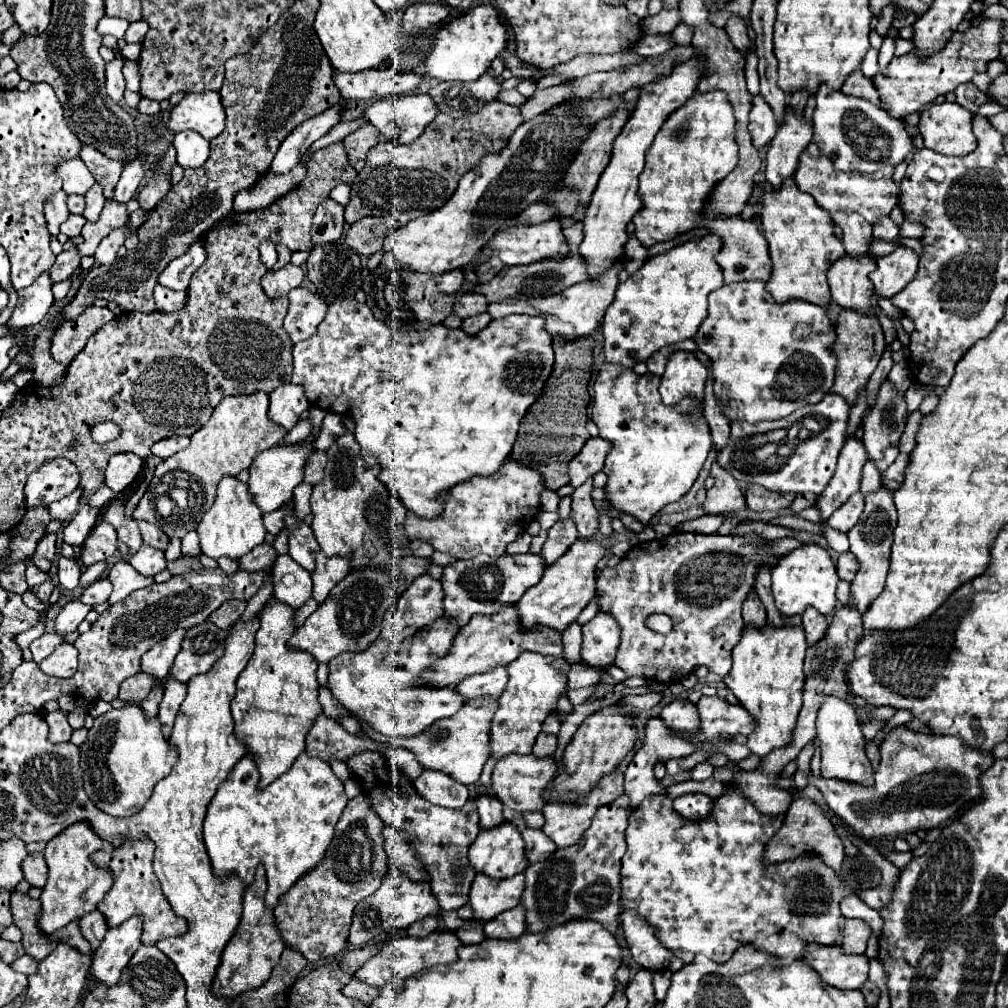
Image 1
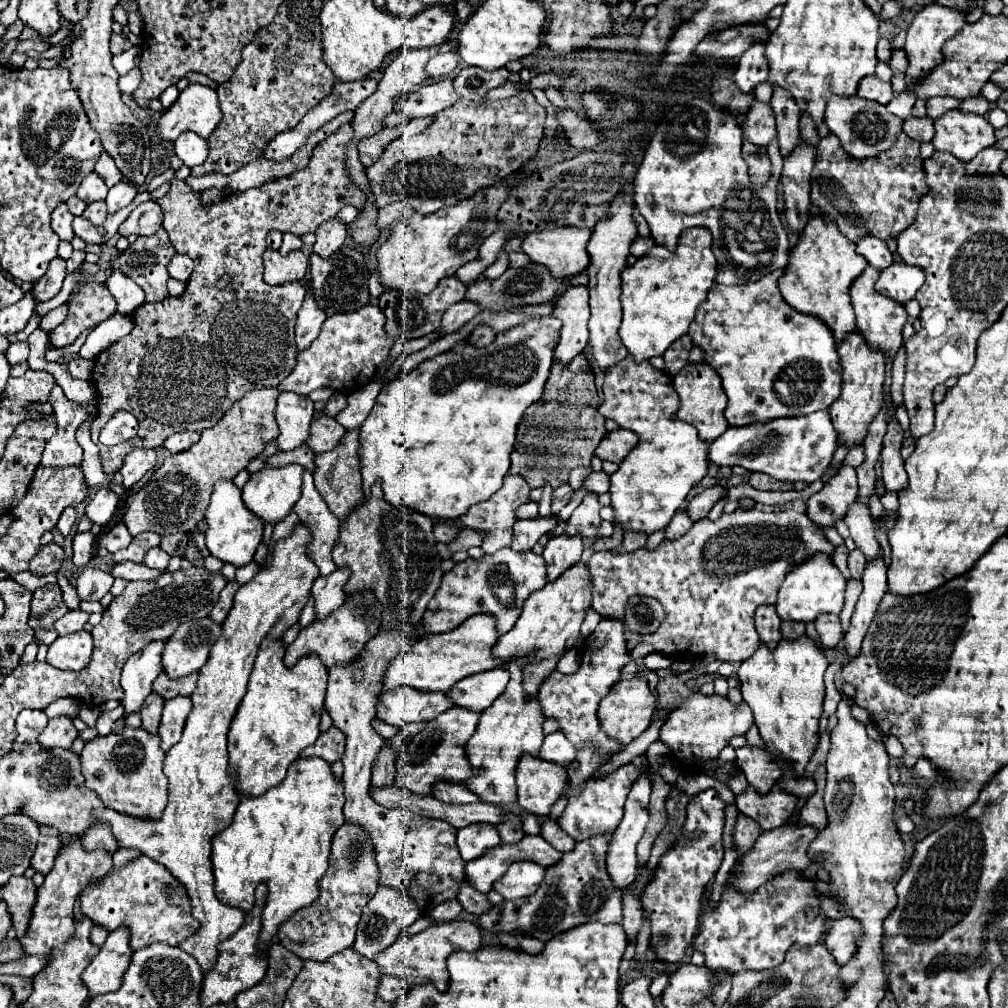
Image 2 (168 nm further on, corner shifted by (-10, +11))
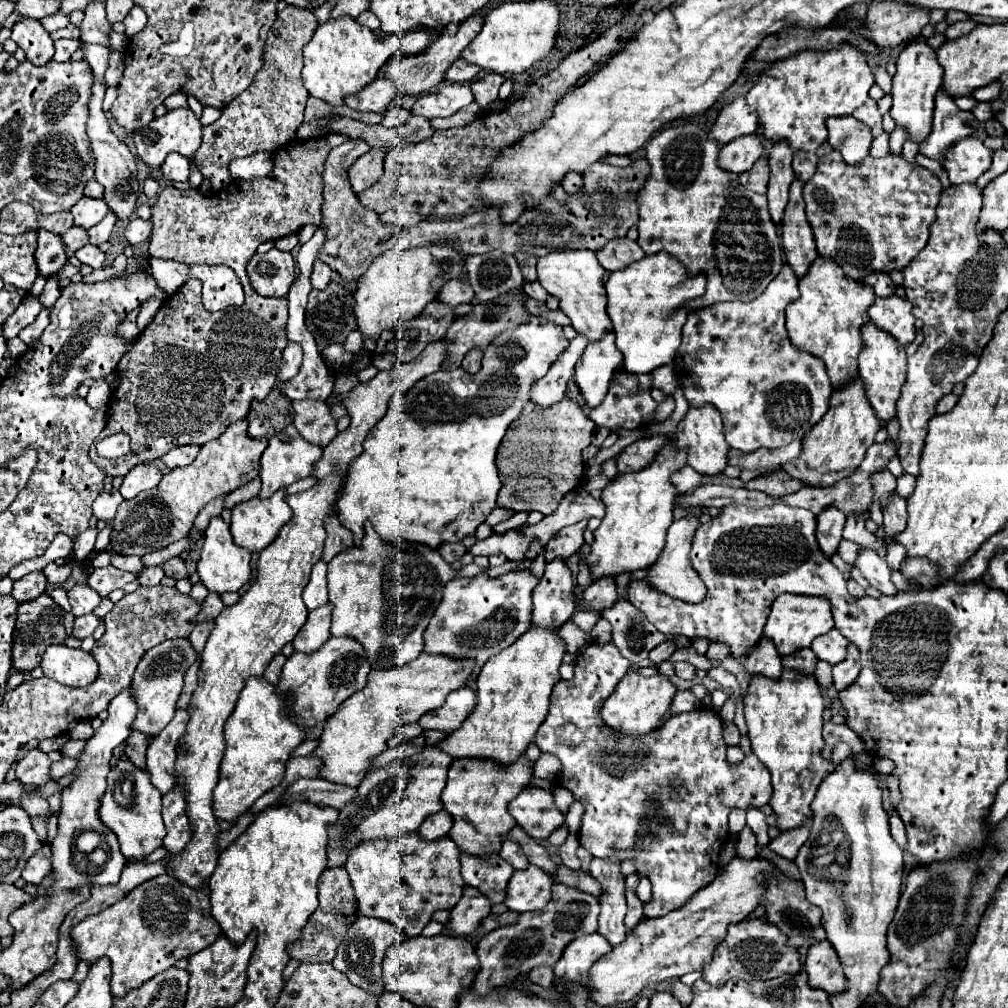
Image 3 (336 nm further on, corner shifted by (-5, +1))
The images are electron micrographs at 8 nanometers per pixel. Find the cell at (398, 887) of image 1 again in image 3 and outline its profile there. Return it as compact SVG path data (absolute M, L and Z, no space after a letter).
M358 917L356 923L348 929L344 943L340 943L336 959L332 961L332 965L338 971L346 973L348 979L352 979L354 985L380 995L382 993L382 981L380 979L382 979L384 953L392 943L398 943L398 941L404 941L404 939L406 939L406 935L396 925L392 925L388 921L382 921L378 917Z

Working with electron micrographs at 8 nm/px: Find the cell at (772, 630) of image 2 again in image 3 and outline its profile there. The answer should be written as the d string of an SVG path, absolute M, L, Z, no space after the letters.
M762 637L758 641L758 645L746 657L746 669L750 675L764 675L764 677L772 677L772 679L780 677L782 663L780 663L776 645L770 639Z

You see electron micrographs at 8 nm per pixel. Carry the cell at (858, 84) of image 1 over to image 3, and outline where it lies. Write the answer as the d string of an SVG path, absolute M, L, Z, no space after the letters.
M868 97L868 101L864 105L860 105L852 115L856 119L860 119L862 123L866 123L872 129L874 137L878 137L884 131L882 129L882 115L878 113L878 105L876 105L876 101L872 97Z

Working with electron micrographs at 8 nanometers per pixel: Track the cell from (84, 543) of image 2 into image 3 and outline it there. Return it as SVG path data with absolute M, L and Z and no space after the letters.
M86 529L84 533L80 533L80 537L74 539L74 559L76 561L84 561L90 555L96 543L96 535L98 535L98 529Z

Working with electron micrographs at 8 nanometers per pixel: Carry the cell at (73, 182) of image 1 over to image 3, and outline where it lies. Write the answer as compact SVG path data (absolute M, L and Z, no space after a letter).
M82 197L72 209L74 215L74 223L82 225L86 229L90 229L92 225L100 223L104 219L104 215L108 213L108 205L104 199L92 199L92 197Z

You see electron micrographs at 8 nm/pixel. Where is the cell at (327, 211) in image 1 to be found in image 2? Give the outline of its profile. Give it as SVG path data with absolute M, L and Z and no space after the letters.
M327 219L317 229L317 241L313 245L313 253L319 257L331 257L345 241L347 227L337 219Z

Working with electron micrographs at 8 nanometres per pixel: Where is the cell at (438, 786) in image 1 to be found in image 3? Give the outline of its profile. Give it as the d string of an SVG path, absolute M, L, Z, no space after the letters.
M438 811L438 813L432 813L420 825L420 835L424 835L424 839L438 839L440 835L448 835L452 825L454 825L452 815L448 815L448 811Z

